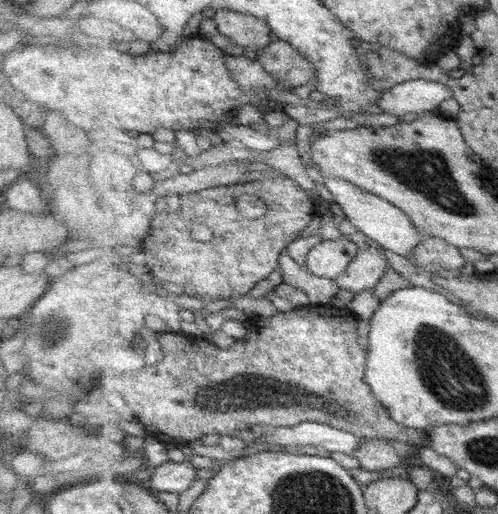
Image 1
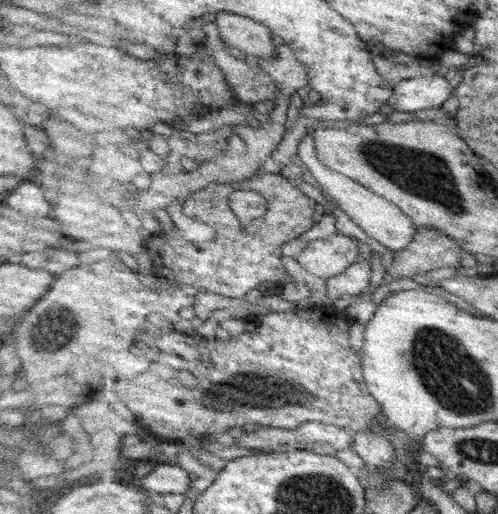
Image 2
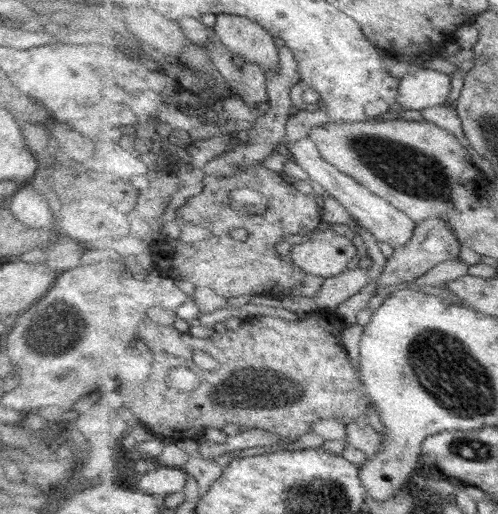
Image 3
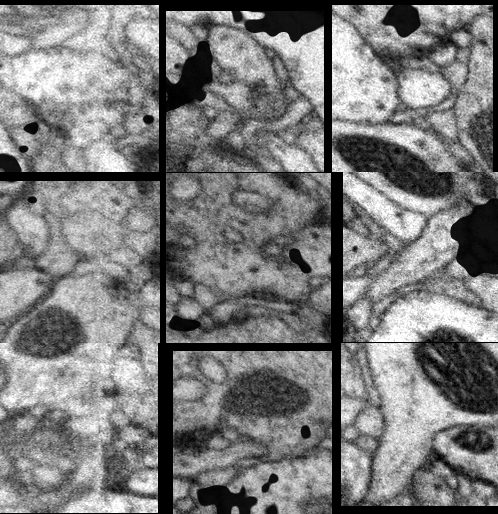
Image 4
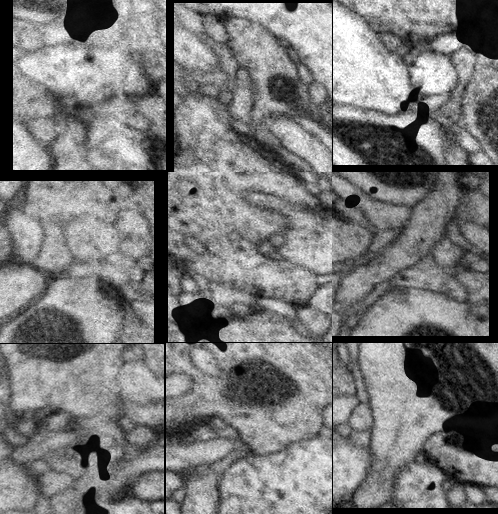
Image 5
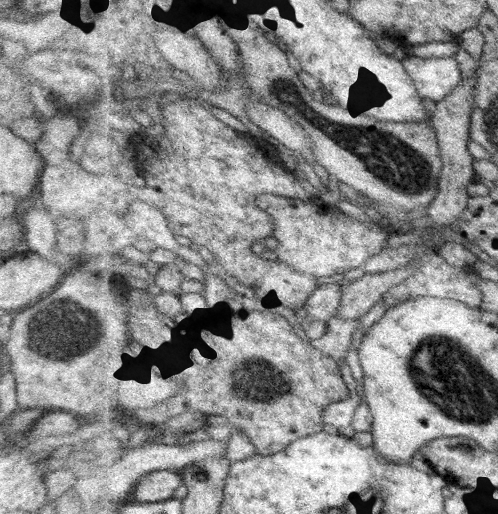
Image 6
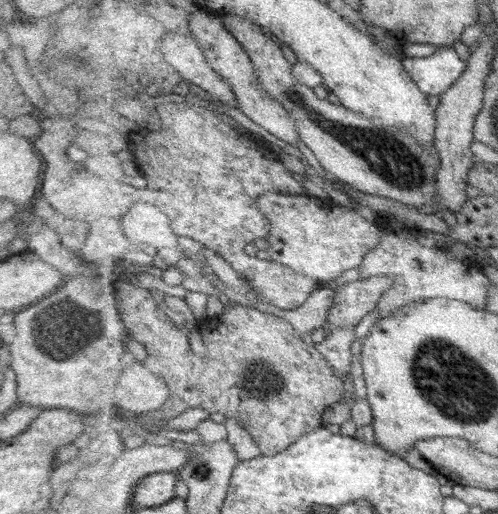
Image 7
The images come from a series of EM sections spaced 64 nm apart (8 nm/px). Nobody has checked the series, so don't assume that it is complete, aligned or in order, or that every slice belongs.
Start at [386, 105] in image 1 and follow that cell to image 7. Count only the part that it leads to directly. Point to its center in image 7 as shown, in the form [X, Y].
[435, 75]

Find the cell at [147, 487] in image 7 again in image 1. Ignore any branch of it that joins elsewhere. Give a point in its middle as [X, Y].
[174, 477]

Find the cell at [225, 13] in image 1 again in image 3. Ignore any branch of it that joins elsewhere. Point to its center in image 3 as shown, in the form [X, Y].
[245, 37]

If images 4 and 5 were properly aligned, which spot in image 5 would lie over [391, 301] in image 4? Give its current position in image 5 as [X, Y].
[372, 295]

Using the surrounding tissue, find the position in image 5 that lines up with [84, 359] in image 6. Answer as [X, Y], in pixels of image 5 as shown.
[81, 360]

